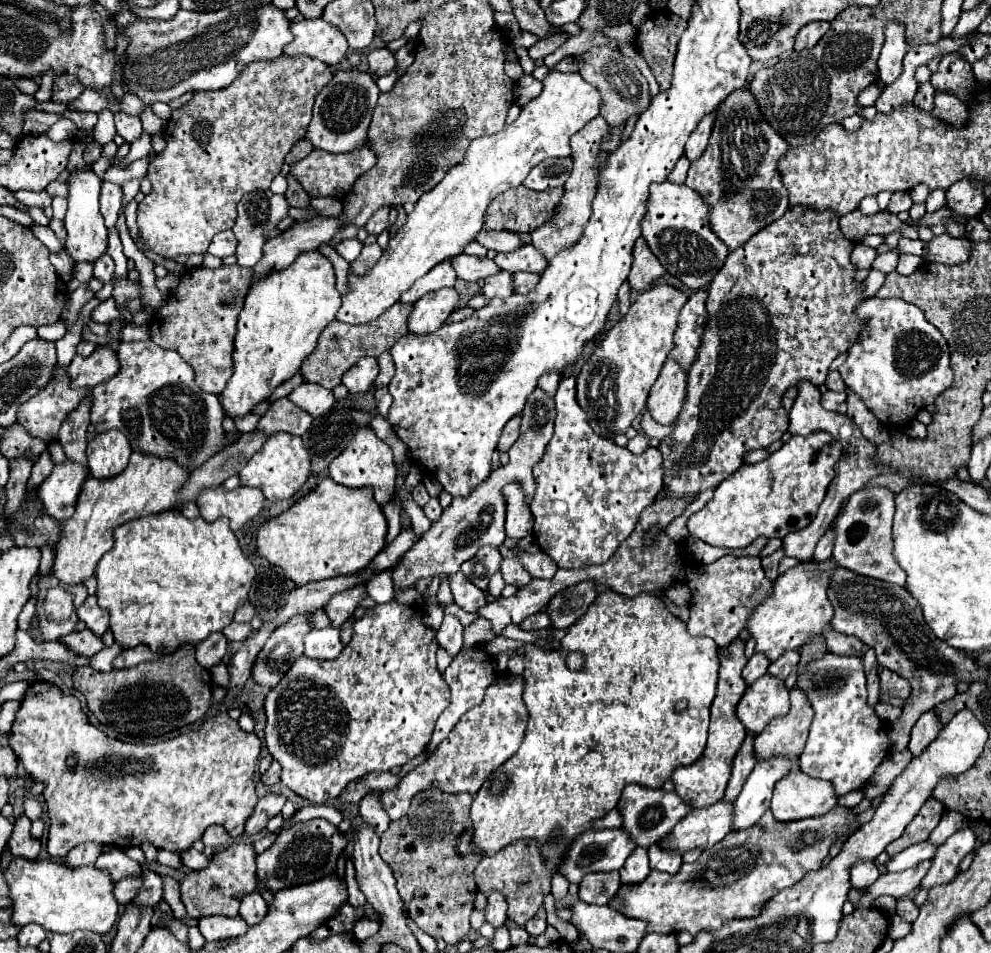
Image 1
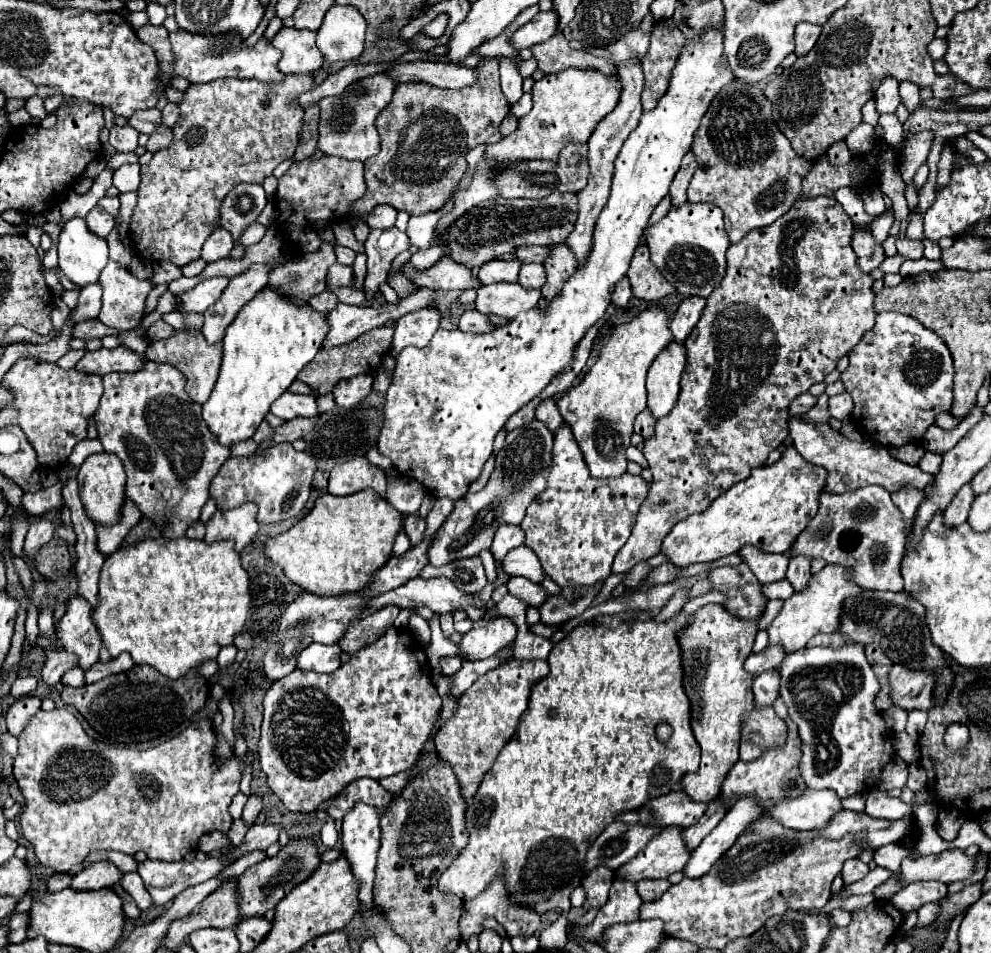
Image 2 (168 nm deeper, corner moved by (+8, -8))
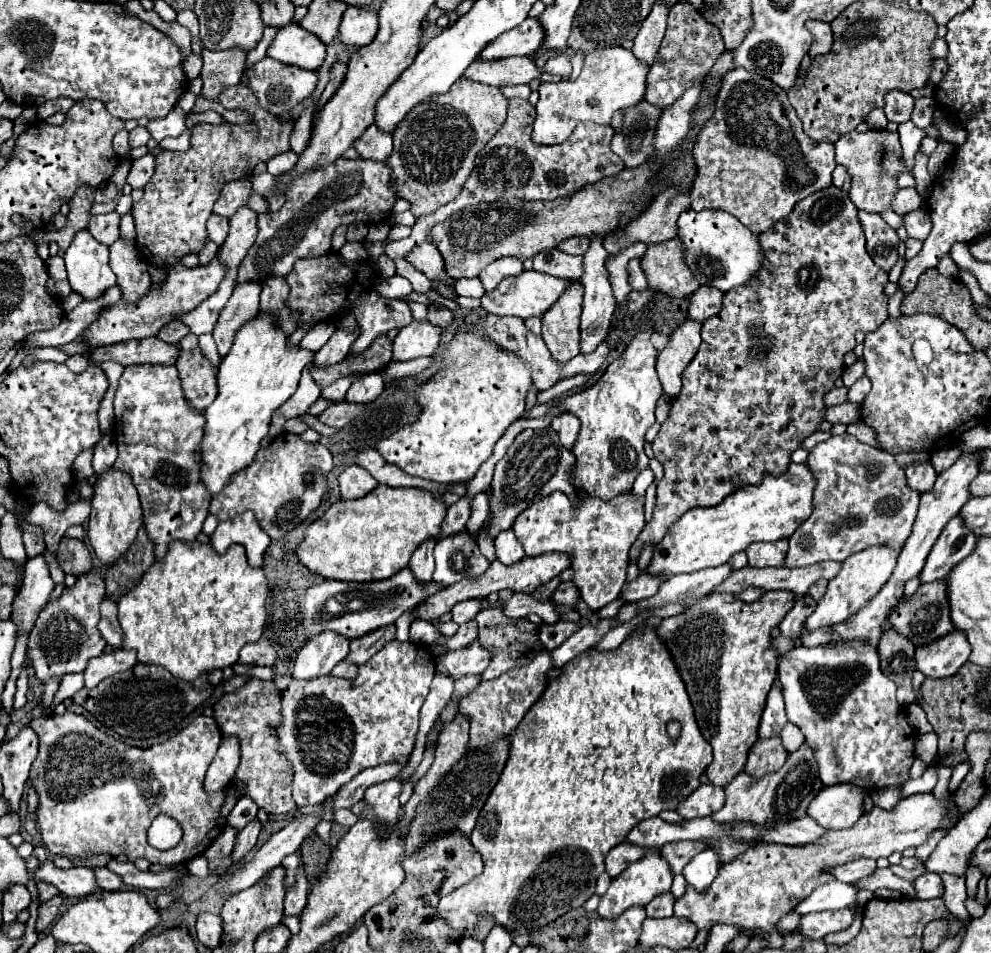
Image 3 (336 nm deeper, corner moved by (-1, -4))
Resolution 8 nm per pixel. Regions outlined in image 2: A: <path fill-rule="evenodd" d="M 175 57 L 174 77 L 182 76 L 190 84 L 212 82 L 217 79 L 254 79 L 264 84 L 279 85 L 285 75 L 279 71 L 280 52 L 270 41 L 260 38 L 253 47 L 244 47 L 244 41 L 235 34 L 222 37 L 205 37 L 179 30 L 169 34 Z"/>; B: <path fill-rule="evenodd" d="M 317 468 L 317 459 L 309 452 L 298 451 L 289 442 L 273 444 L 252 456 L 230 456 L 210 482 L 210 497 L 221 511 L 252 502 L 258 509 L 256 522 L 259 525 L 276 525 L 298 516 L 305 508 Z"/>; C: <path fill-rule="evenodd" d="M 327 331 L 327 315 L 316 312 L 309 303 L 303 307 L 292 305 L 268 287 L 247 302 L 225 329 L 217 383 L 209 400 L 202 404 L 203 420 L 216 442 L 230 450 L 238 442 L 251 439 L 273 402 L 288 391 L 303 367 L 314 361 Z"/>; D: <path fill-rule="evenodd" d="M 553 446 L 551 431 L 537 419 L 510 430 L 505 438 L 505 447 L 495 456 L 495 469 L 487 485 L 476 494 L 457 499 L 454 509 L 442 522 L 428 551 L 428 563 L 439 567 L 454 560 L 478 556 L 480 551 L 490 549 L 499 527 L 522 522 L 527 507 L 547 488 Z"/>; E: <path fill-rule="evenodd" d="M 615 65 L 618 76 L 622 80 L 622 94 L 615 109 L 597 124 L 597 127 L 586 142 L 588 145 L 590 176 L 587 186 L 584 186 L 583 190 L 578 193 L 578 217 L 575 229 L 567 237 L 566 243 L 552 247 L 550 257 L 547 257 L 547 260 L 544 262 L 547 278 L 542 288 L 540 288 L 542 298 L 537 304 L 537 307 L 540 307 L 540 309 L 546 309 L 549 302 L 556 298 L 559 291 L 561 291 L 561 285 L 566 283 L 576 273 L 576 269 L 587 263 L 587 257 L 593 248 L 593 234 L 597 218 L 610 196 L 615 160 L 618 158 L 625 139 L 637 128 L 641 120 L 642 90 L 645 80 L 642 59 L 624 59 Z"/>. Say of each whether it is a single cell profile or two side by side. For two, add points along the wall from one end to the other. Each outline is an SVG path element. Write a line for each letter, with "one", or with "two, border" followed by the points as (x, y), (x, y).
A: one
B: one
C: one
D: one
E: two, border (566, 242), (568, 249), (574, 257), (576, 268)

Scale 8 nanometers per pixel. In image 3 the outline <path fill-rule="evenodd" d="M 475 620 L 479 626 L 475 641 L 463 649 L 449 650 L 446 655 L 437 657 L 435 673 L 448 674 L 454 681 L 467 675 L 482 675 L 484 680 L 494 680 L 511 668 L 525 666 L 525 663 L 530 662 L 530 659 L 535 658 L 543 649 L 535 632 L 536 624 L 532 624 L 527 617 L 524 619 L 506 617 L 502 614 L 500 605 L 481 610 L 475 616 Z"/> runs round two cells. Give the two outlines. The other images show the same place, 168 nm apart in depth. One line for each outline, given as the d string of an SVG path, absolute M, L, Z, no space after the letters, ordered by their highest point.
M500 605L487 610L481 610L475 616L476 623L478 623L478 637L486 648L491 648L493 657L492 660L481 674L484 680L494 680L497 676L504 674L511 668L525 666L525 663L530 662L531 658L535 658L536 654L543 649L543 645L539 642L537 637L536 624L532 624L526 617L524 619L512 619L502 614Z
M479 637L471 645L458 650L449 650L435 659L435 673L448 674L454 681L467 675L481 675L493 657L491 648L486 648Z

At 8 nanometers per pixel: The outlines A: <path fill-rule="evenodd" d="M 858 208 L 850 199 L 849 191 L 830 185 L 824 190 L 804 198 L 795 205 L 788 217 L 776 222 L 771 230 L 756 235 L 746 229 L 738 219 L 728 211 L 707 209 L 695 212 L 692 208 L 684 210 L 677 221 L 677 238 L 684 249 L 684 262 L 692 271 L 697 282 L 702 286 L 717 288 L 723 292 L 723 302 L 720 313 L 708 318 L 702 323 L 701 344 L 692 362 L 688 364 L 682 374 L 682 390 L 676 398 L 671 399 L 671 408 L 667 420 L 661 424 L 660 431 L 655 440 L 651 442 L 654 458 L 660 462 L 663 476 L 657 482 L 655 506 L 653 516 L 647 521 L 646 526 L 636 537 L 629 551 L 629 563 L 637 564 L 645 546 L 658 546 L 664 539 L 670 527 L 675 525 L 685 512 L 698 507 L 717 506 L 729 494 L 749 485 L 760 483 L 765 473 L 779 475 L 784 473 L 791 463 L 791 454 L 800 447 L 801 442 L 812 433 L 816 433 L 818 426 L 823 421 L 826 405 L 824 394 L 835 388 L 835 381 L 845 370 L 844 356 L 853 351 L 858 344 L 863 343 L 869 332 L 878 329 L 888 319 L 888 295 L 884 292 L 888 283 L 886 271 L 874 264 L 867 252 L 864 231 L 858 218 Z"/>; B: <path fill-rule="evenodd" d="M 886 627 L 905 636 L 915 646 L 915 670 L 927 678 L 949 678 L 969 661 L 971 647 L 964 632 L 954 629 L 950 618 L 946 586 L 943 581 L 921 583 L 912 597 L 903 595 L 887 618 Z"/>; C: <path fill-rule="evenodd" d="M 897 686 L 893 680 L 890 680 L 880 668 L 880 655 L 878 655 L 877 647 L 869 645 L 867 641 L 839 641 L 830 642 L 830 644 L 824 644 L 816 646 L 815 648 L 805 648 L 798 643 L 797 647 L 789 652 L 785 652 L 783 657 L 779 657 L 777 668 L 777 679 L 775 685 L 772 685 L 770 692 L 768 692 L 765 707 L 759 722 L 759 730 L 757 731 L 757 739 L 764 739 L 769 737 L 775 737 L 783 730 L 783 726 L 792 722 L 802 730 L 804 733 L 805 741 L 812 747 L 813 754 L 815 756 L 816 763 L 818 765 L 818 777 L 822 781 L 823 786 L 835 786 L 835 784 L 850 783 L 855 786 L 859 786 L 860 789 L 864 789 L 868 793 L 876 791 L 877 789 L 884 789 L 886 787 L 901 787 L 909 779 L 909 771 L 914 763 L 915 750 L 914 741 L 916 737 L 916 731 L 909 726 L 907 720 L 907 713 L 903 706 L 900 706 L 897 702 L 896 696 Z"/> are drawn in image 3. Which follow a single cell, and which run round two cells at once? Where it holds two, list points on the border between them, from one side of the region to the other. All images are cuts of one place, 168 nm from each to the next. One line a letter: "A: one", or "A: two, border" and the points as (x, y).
A: two, border (757, 235), (757, 241), (762, 251), (761, 266), (743, 284), (730, 288), (723, 293)
B: two, border (955, 629), (938, 639), (915, 647)
C: two, border (776, 682), (780, 687), (784, 711), (788, 720)

